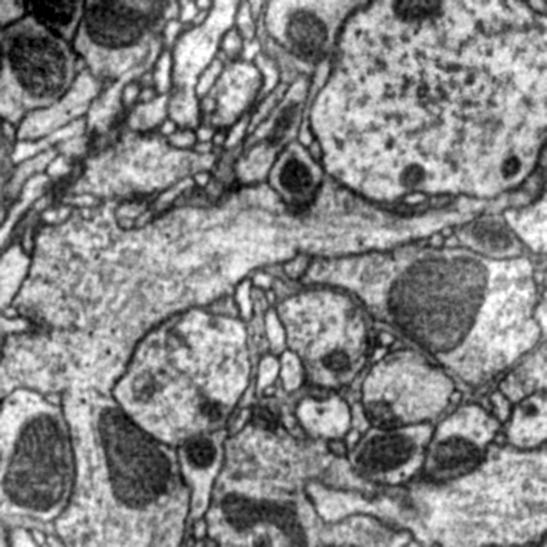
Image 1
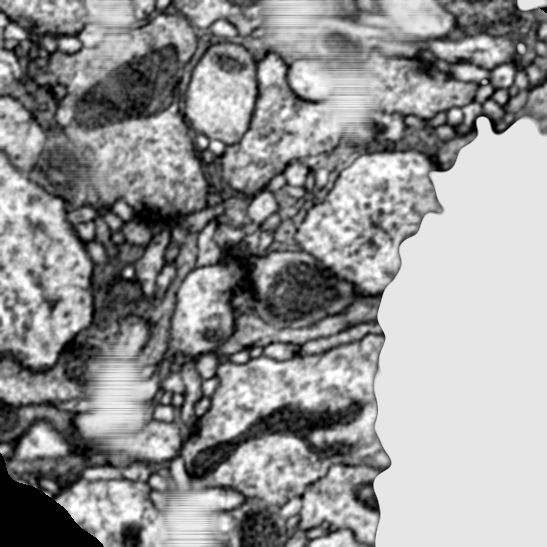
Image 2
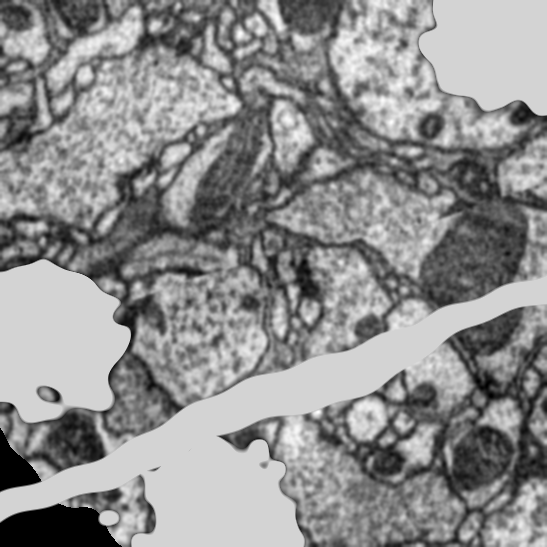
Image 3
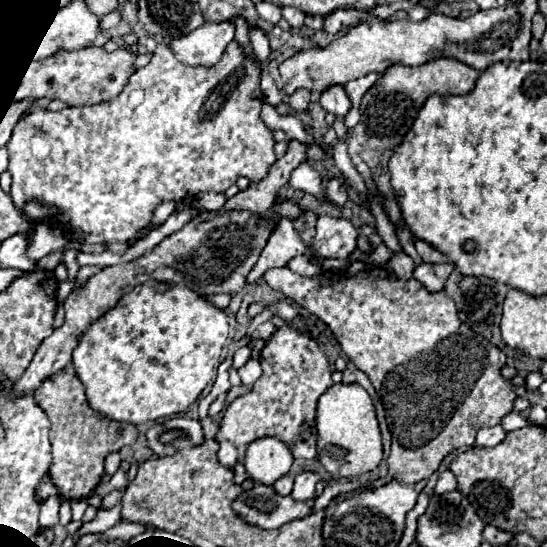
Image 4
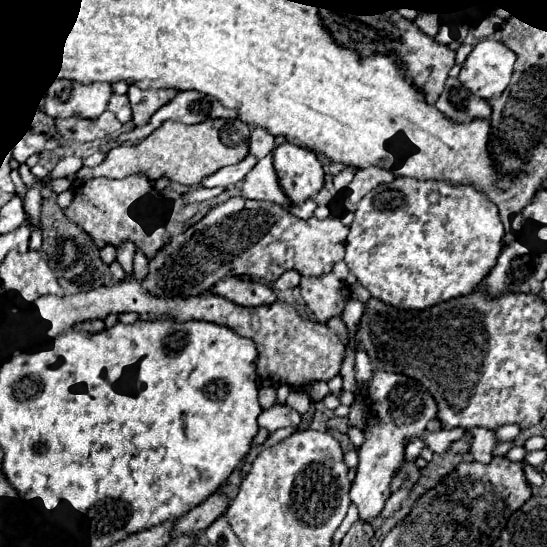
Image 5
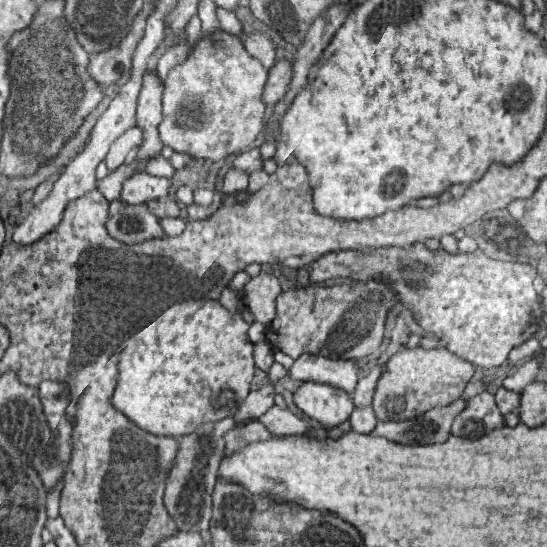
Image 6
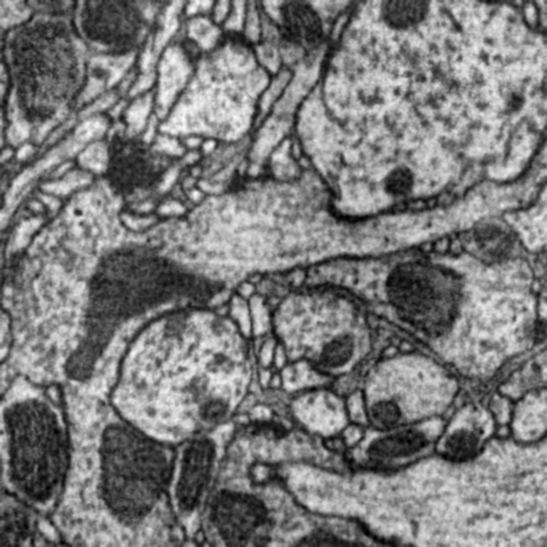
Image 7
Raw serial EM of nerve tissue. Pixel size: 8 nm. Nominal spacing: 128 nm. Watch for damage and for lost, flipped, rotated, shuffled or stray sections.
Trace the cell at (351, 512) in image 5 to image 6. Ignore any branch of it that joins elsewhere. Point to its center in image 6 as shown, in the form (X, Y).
(177, 55)

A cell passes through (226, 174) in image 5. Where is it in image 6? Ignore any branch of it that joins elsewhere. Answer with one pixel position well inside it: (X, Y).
(363, 397)

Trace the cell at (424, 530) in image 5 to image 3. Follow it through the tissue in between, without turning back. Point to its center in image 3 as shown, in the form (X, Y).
(21, 32)

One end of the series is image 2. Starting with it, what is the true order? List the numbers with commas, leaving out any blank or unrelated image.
2, 4, 3, 1, 7, 6, 5

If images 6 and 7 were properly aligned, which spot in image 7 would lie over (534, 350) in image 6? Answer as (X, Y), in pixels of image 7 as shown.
(527, 359)

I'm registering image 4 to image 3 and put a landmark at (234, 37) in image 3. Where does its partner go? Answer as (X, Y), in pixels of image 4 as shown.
(303, 105)

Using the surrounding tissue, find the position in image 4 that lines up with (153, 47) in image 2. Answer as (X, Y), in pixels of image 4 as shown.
(423, 446)

